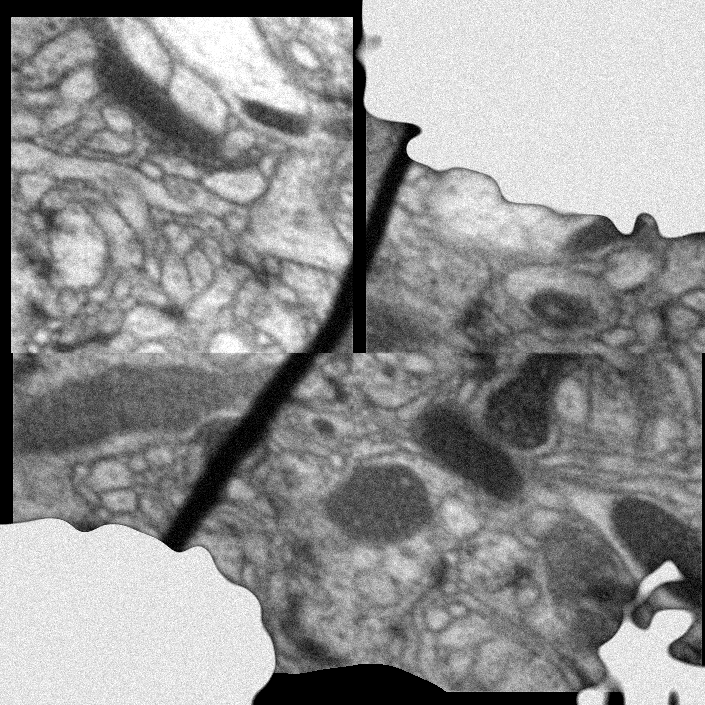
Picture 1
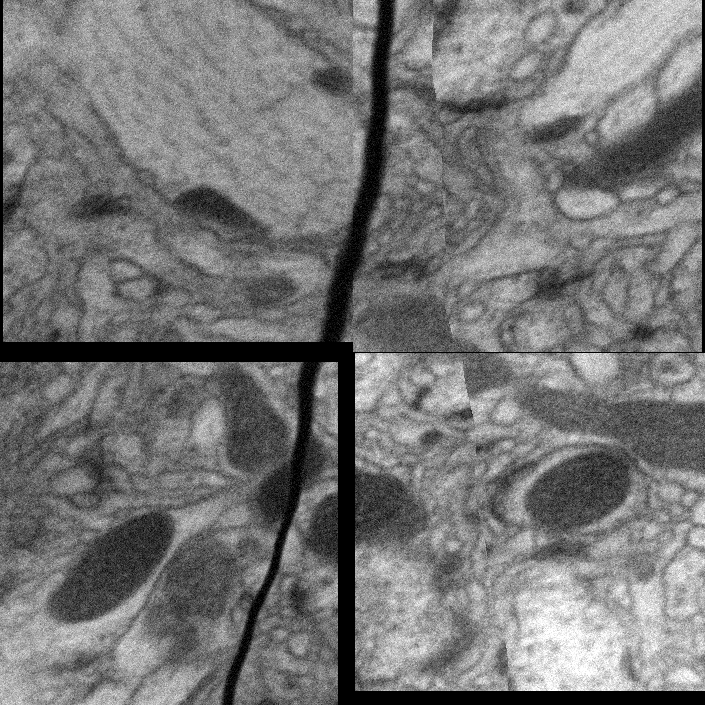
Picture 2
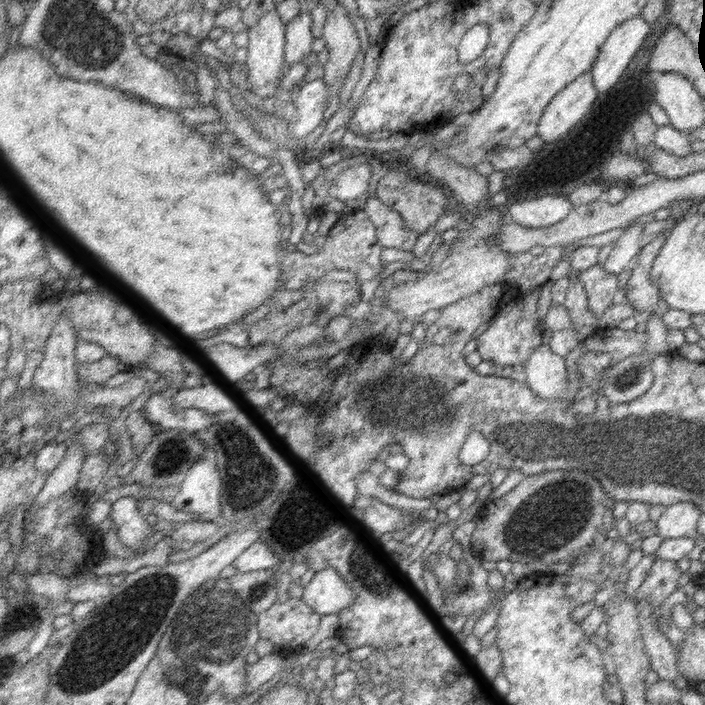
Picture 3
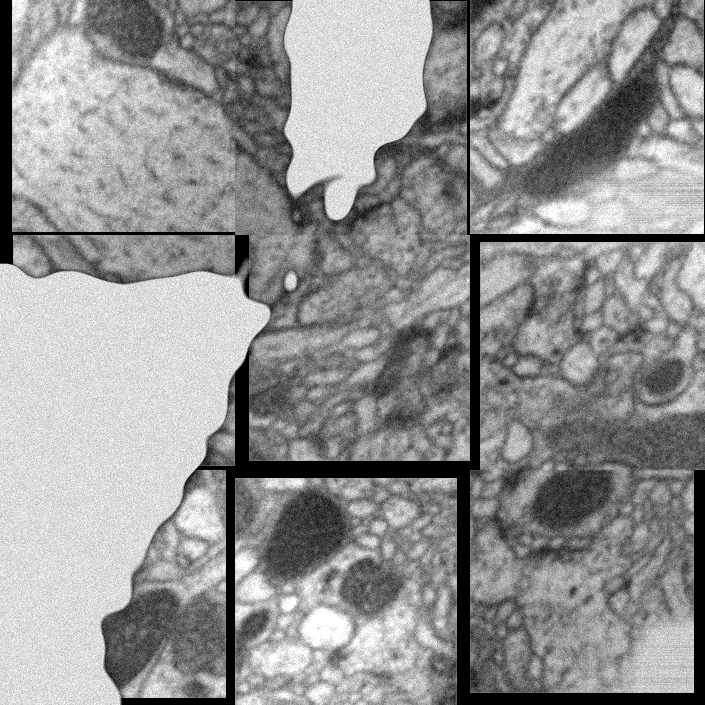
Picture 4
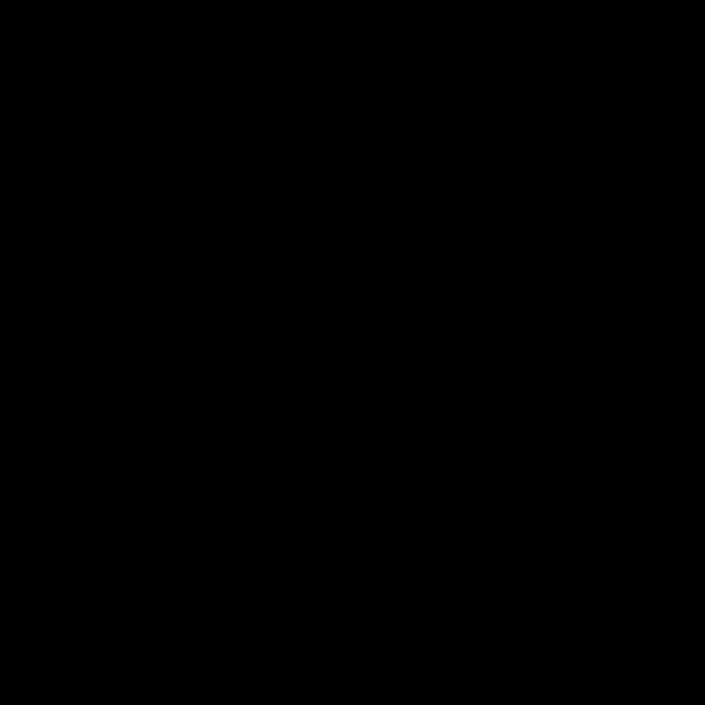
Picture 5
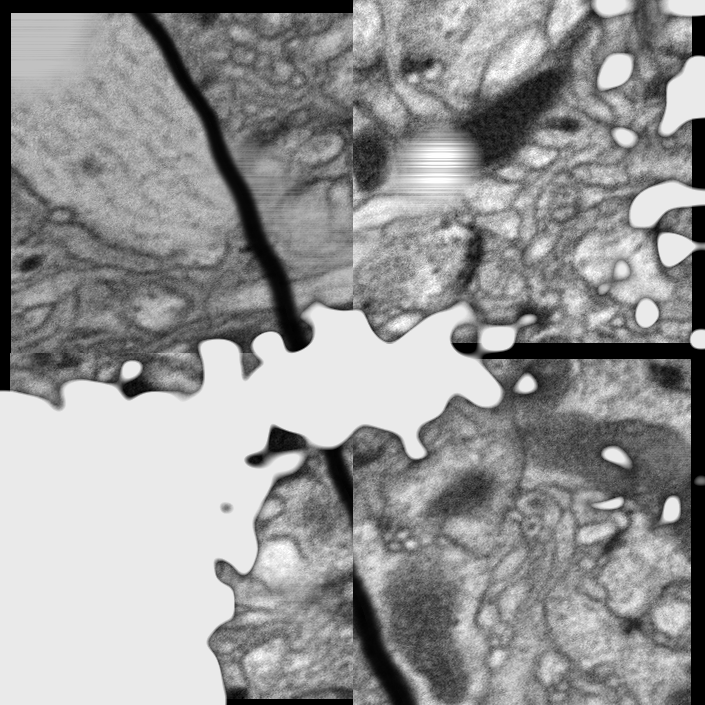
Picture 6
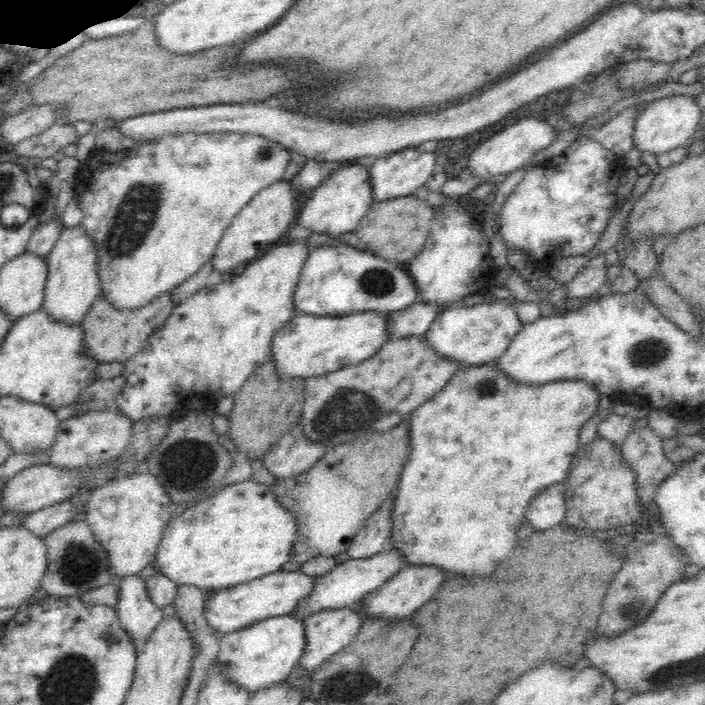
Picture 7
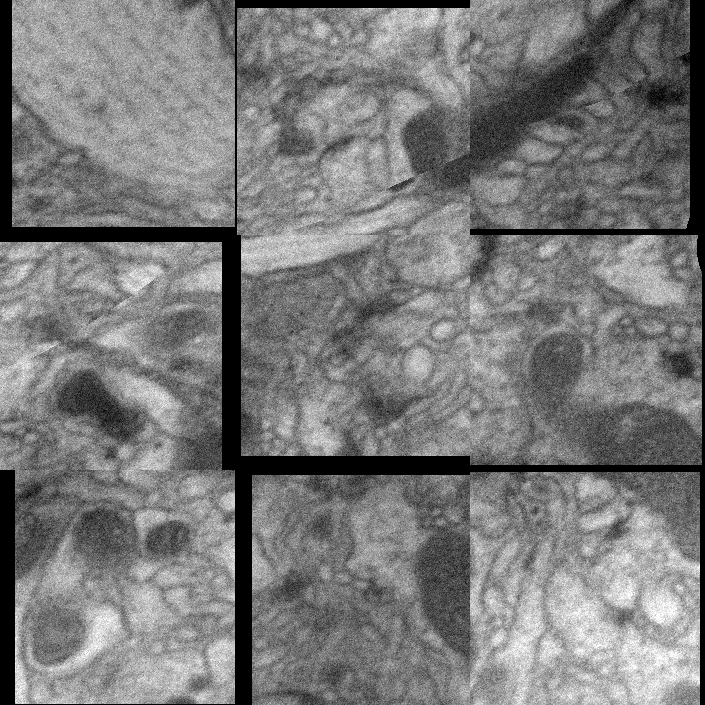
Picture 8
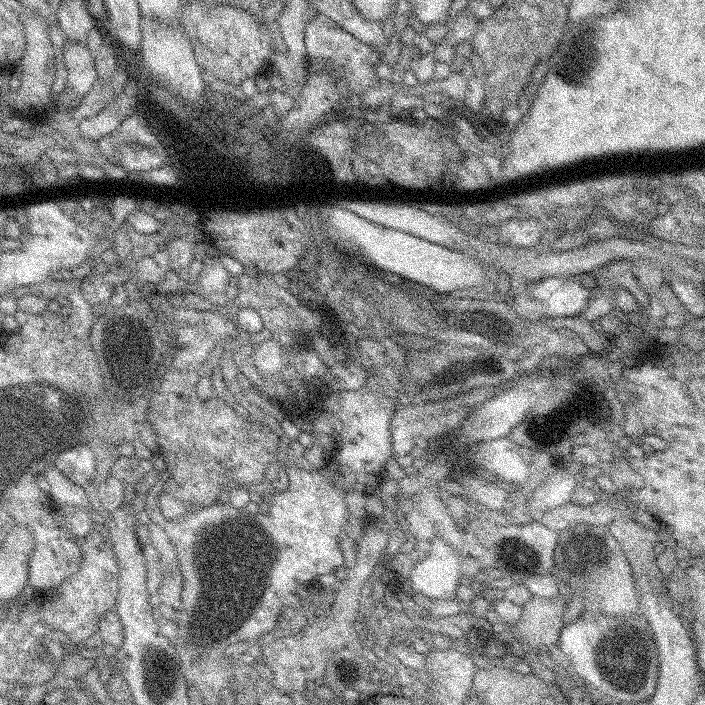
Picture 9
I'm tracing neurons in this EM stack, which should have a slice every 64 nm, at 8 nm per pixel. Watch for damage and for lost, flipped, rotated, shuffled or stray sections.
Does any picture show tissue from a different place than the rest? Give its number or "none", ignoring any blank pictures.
7

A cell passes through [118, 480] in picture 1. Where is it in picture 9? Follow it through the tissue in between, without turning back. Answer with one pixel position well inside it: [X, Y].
[79, 463]

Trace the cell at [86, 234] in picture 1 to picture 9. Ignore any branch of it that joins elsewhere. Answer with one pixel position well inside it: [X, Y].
[54, 243]

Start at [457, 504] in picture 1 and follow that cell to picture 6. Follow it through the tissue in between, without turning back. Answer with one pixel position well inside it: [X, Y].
[276, 563]

